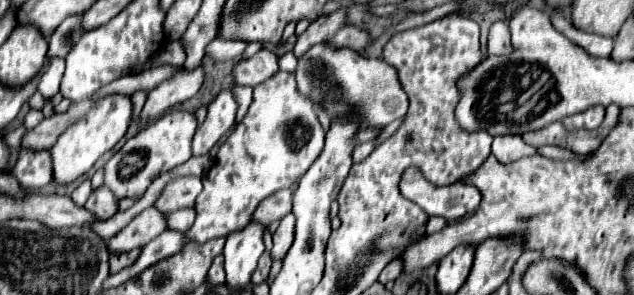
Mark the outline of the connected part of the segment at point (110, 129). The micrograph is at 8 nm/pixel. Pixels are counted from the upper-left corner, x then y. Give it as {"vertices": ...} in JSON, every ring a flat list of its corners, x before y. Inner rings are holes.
{"vertices":[[112,94,112,96,102,98,98,102,98,106,94,106,94,110,90,110,84,118,80,118,64,134,60,134,56,144,48,150,50,158,52,158,52,180,56,184,70,184,70,182,78,180,80,176,84,176,94,166,94,162,104,152,114,148,116,142,124,136,124,132,130,124,130,114,132,114,130,96]]}

